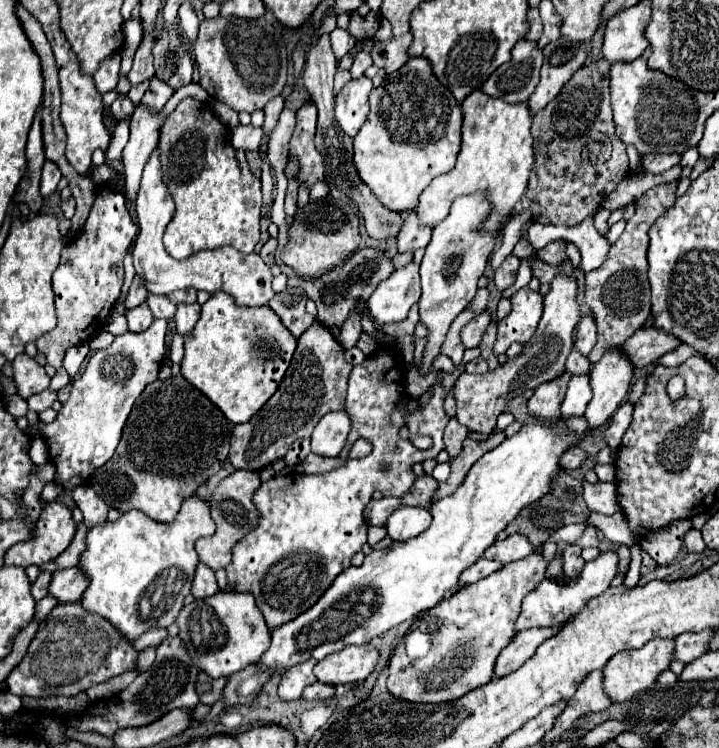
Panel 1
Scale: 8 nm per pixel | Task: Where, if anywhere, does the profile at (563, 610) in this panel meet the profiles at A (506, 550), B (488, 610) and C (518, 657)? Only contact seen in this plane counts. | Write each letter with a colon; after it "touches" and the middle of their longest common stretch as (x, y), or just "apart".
A: apart
B: touches (521, 604)
C: touches (537, 627)

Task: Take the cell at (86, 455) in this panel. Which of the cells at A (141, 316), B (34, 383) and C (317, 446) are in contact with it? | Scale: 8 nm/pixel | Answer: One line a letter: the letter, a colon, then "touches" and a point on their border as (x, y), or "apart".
A: touches (142, 330)
B: apart
C: apart

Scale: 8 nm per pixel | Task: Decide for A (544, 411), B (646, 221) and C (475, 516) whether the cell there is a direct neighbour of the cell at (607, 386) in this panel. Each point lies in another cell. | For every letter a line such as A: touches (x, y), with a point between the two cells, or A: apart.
A: apart
B: touches (605, 354)
C: touches (586, 422)

